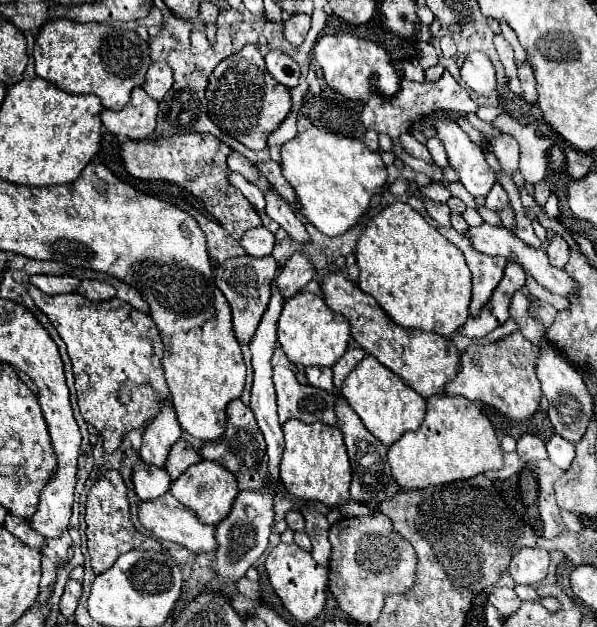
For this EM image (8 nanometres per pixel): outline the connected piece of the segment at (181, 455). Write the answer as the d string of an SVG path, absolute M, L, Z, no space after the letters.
M179 439L173 447L171 447L171 451L169 451L169 457L167 457L167 463L165 463L165 471L169 473L169 477L175 481L175 479L179 479L179 475L187 469L187 467L191 467L191 465L195 465L195 463L199 463L201 461L201 457L199 457L199 453L191 447L191 443L187 443L185 439Z

